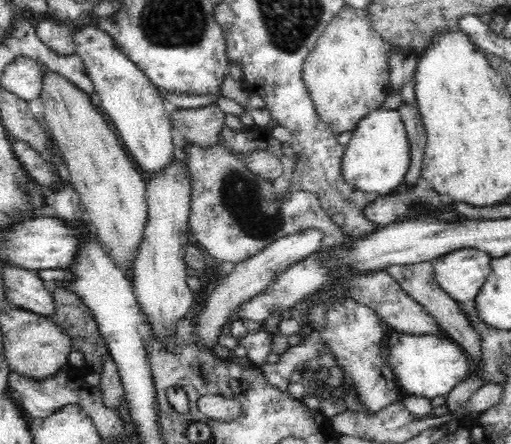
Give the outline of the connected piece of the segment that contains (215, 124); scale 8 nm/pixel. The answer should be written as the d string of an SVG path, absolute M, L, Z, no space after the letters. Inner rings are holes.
M211 104L199 108L173 109L170 121L174 130L178 130L185 139L208 151L220 143L220 133L227 127L225 115L217 105Z

